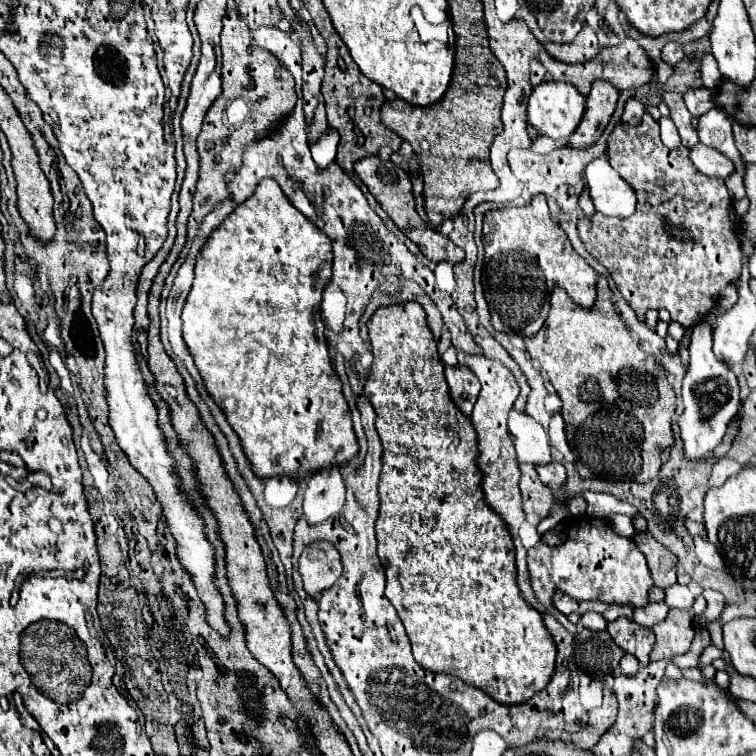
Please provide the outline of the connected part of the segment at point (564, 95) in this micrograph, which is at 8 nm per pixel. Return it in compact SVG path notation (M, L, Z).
M549 80L533 88L533 94L529 98L527 118L529 118L529 124L533 124L539 134L545 134L553 140L565 140L579 126L583 112L585 112L585 96L573 84Z

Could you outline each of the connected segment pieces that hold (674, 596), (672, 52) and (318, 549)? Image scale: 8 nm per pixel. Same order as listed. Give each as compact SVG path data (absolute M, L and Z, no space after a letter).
M675 584L664 590L665 602L671 606L671 608L683 608L687 604L693 604L693 596L688 586L682 586Z
M667 42L667 44L663 46L661 58L663 58L667 64L675 66L683 56L685 56L685 54L683 54L683 46L681 46L679 42Z
M327 540L311 542L299 558L299 572L305 582L305 592L309 592L311 598L317 598L317 594L333 586L341 576L341 570L343 564L339 552Z

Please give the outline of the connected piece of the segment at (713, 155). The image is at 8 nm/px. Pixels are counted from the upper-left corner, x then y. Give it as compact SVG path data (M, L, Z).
M697 144L695 148L691 148L691 160L705 176L727 178L733 172L733 162L729 162L729 158L725 158L721 152L705 144Z

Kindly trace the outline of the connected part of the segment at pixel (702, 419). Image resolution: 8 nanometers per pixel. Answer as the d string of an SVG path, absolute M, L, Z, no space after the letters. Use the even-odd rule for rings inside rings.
M699 322L693 328L689 354L691 358L683 378L685 412L679 418L679 428L681 428L681 438L685 442L685 454L689 458L699 458L713 452L721 444L727 422L737 414L741 400L739 400L737 376L731 372L729 366L725 366L725 362L717 360L717 356L711 350L709 322Z

